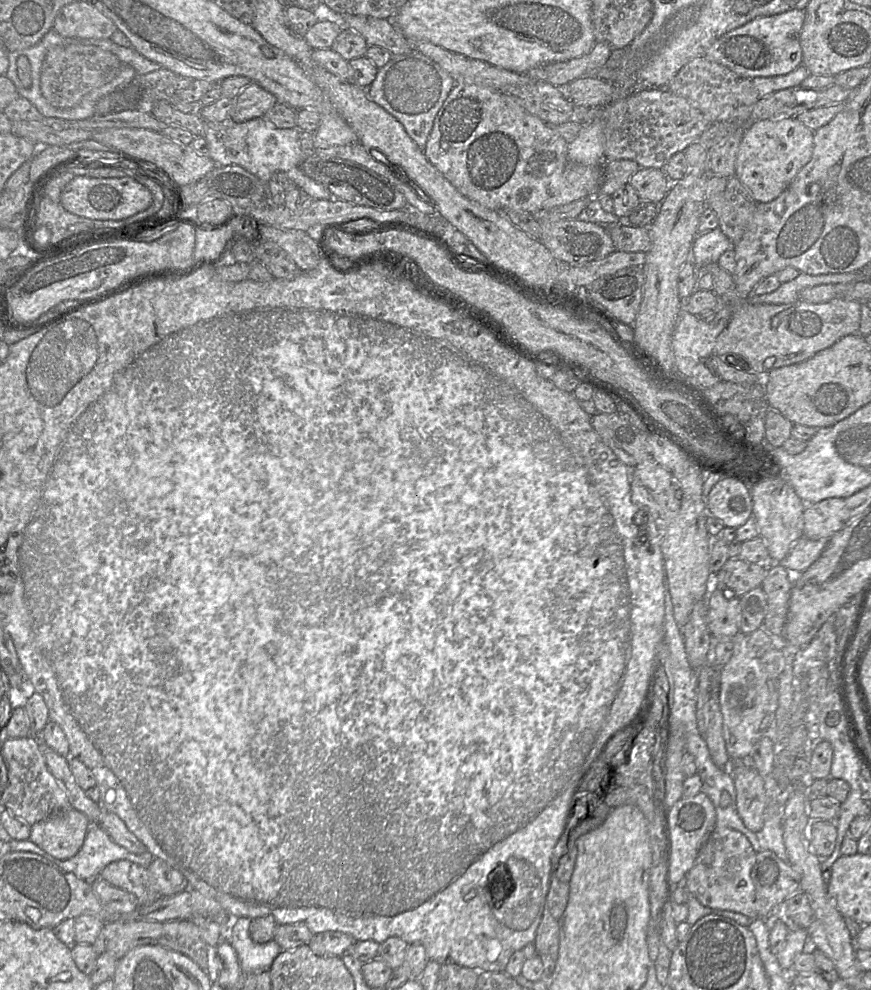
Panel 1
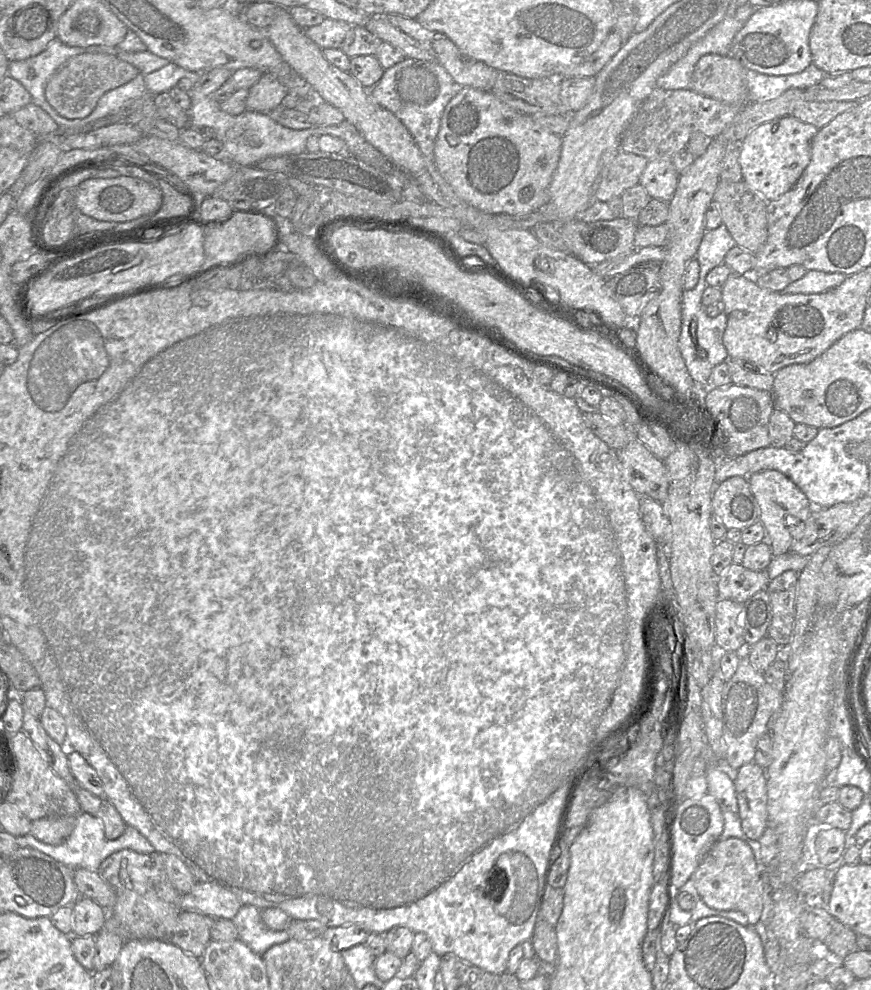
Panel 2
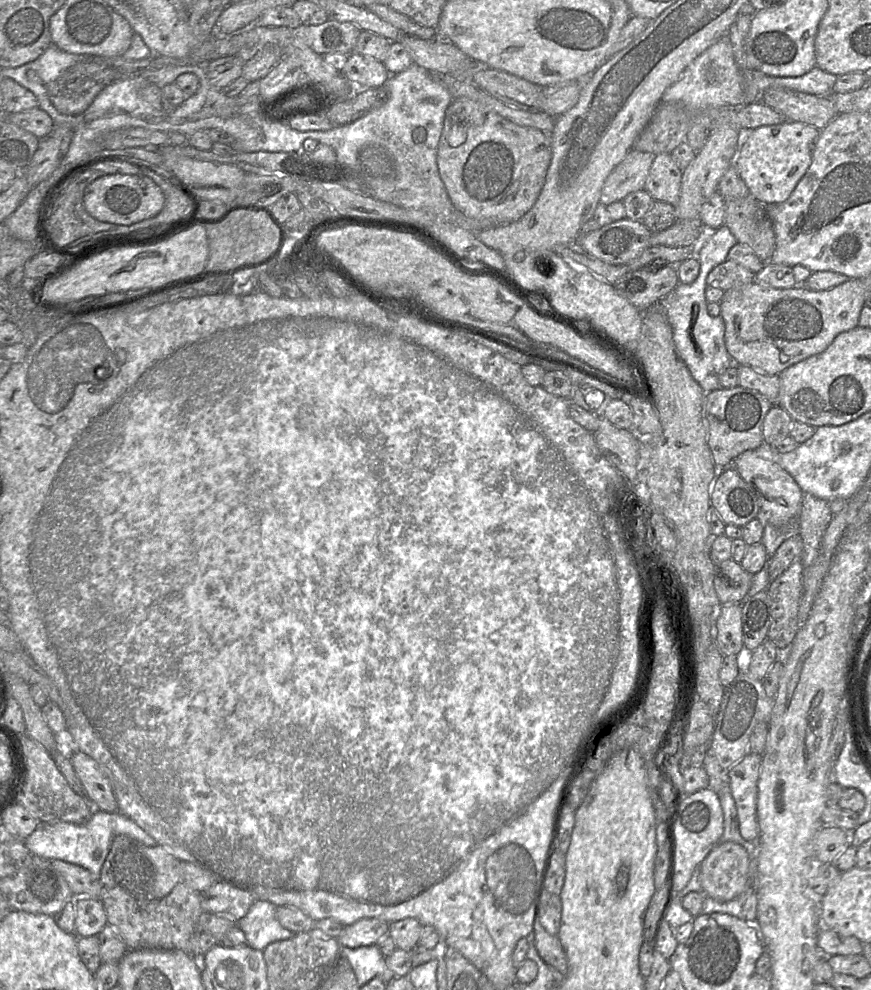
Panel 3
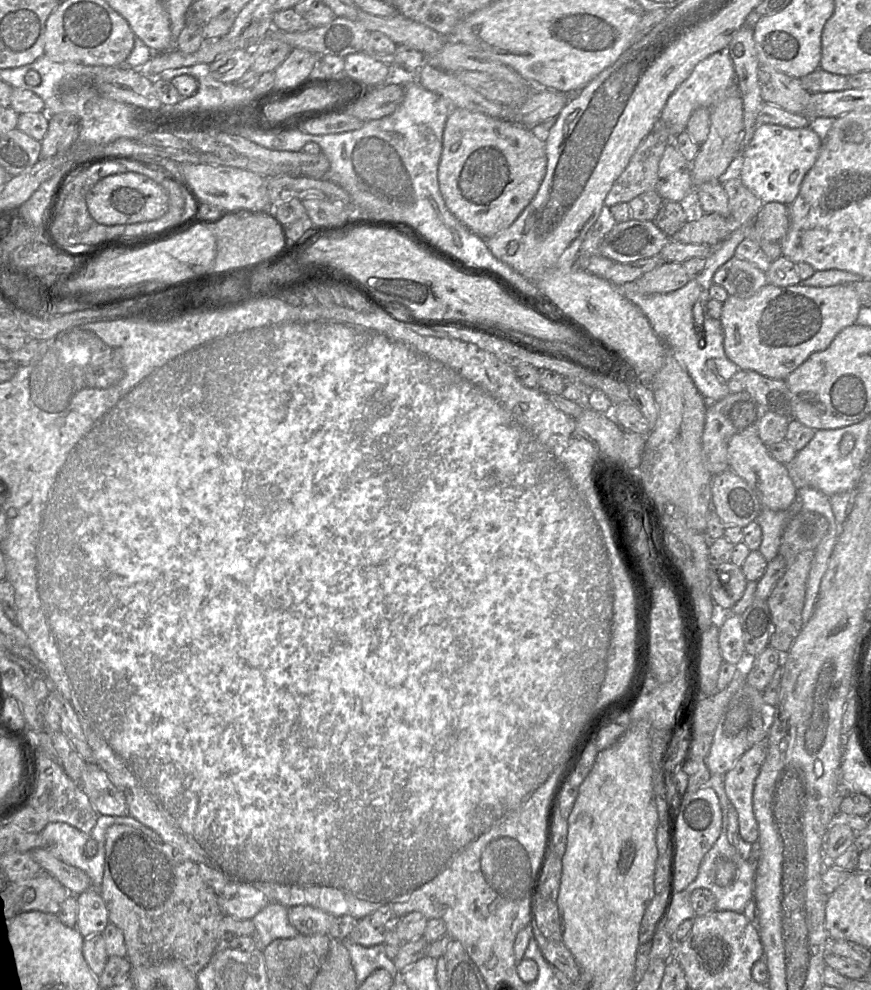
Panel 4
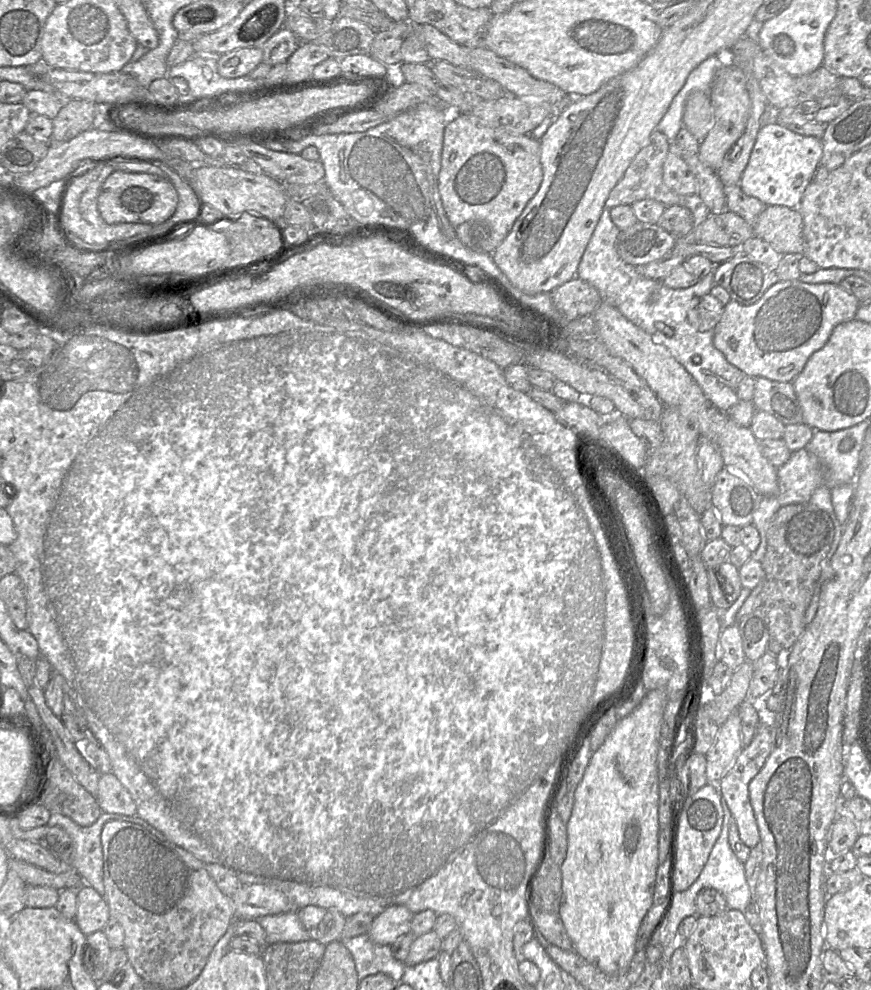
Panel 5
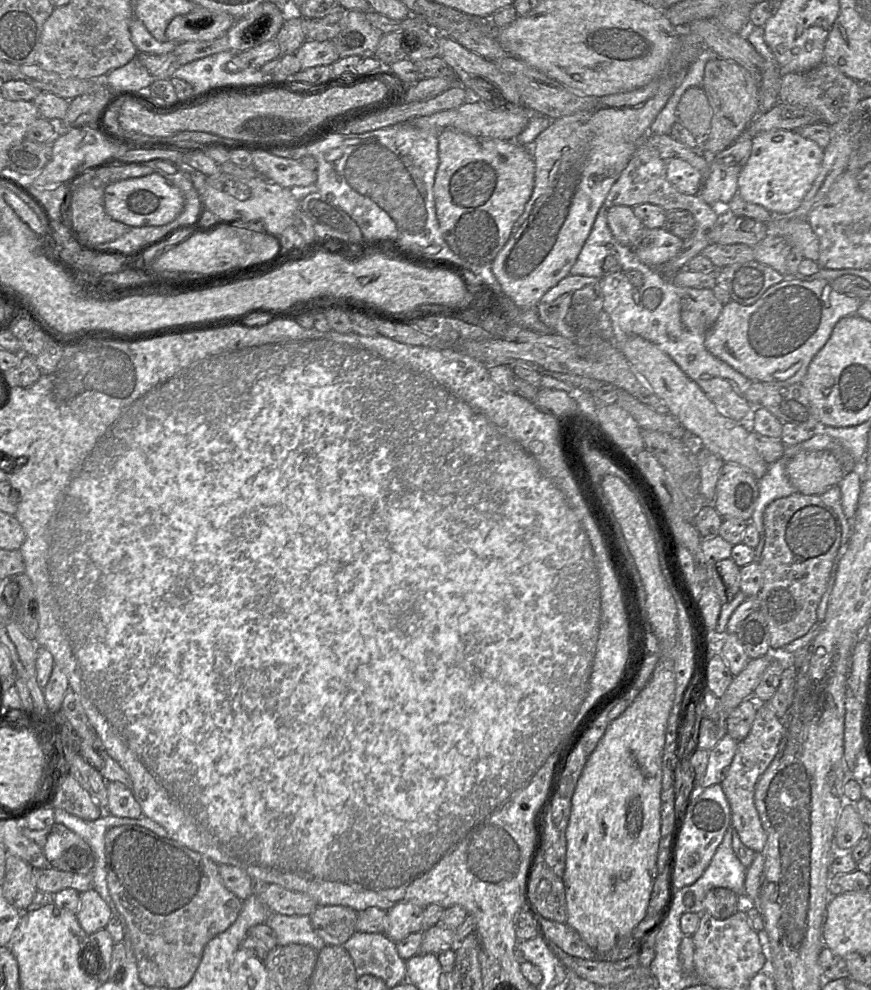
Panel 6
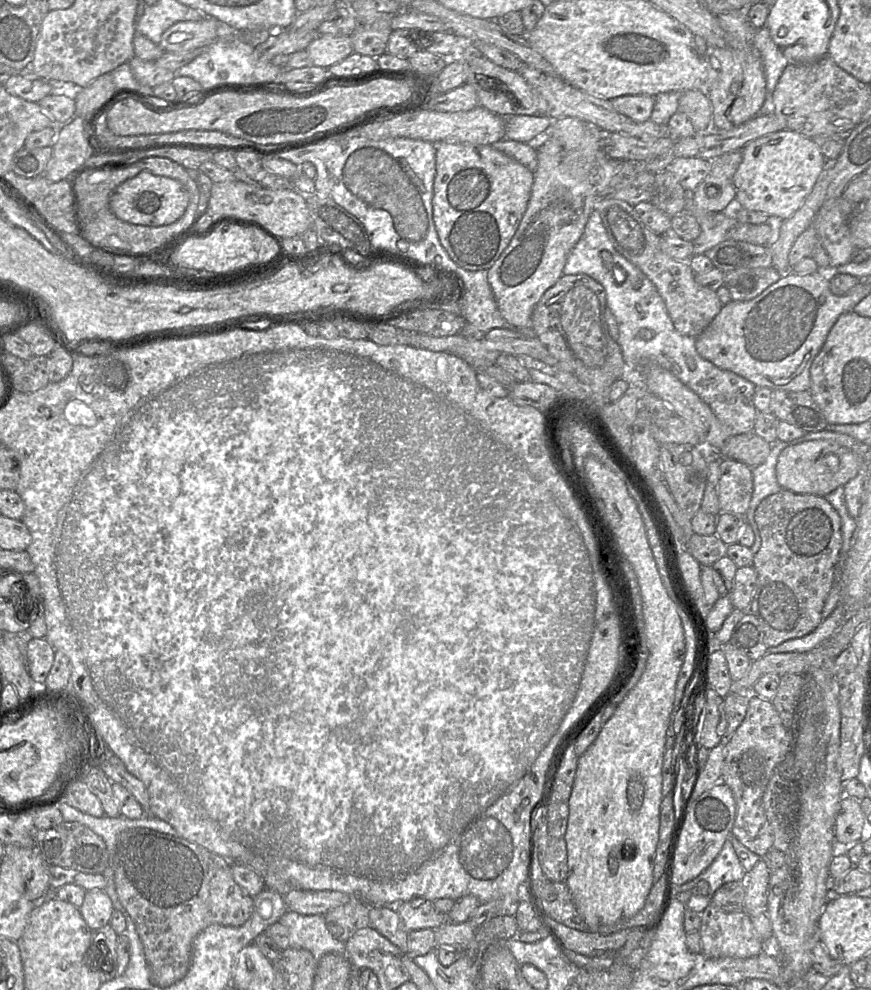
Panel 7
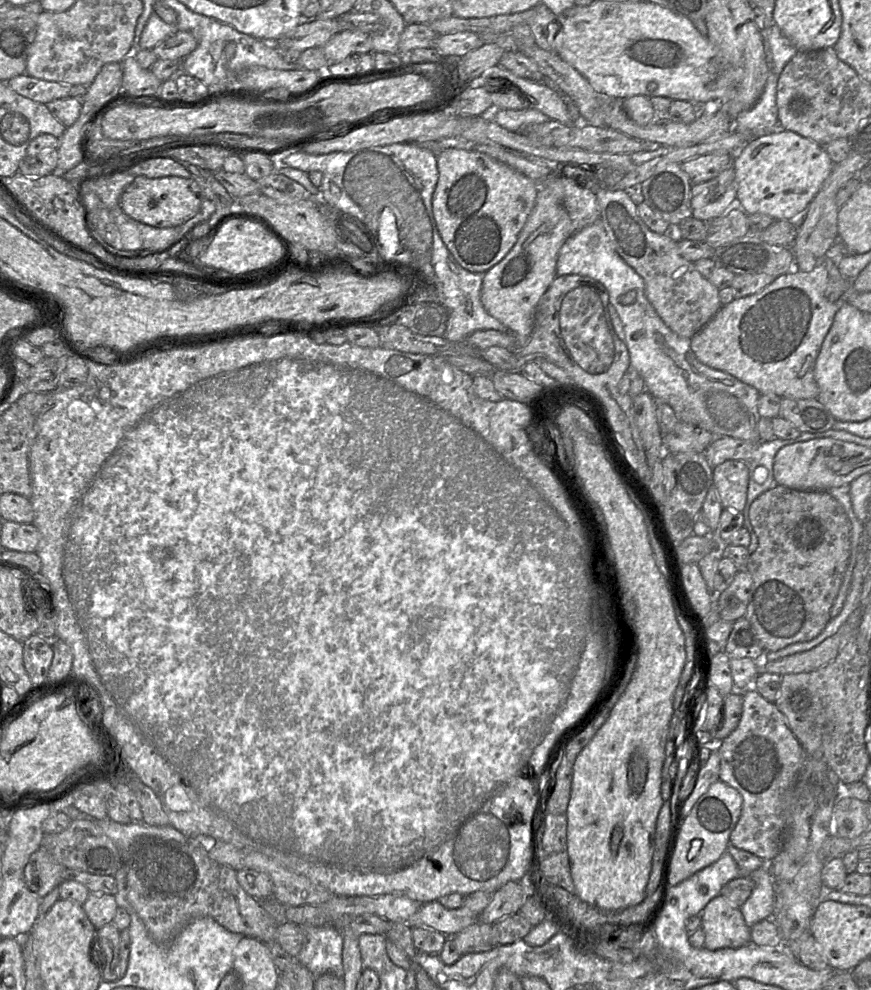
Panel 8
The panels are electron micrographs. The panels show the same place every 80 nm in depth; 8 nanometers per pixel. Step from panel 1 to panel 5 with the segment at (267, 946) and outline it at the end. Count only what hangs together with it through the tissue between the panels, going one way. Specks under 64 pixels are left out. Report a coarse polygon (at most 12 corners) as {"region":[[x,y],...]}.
{"region":[[297,911],[256,920],[266,945],[311,940]]}

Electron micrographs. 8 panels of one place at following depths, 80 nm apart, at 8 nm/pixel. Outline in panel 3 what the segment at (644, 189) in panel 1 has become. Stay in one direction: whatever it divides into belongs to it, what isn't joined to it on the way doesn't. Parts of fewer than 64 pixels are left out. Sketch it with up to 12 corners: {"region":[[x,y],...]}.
{"region":[[670,153],[654,159],[645,190],[676,205],[683,171]]}

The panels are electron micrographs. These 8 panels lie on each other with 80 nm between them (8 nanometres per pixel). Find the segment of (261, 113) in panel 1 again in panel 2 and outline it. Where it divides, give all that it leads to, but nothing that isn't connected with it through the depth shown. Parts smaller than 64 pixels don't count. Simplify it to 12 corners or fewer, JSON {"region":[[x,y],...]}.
{"region":[[263,73],[249,89],[246,110],[271,113],[287,88]]}

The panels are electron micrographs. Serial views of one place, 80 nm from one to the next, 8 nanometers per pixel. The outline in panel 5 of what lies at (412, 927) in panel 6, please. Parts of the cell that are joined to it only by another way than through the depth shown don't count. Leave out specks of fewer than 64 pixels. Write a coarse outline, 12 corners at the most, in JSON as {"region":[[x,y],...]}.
{"region":[[393,904],[374,917],[367,934],[391,945],[410,933],[413,915]]}

